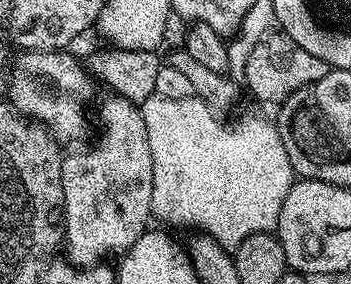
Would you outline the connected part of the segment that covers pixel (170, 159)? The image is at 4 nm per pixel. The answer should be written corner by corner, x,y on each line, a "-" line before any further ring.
153,94
150,97
150,100
140,101
139,107
151,146
152,215
162,216
173,224
186,224
193,228
189,230
215,238
215,242
230,250
238,248
243,238
273,232
279,222
279,210
283,210
283,198
287,198
295,182
295,173
277,133
276,123
269,121
268,124
261,116
241,116
224,124
217,117
220,115
196,96
163,98

